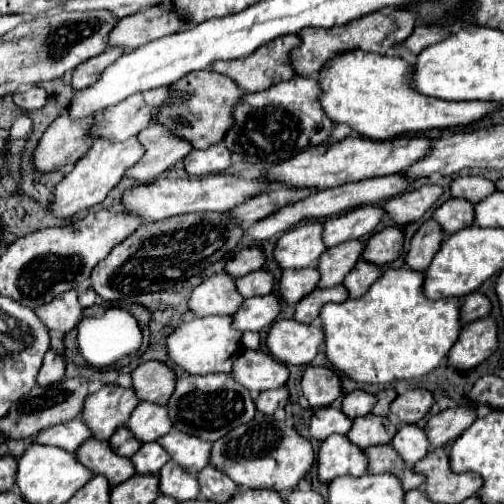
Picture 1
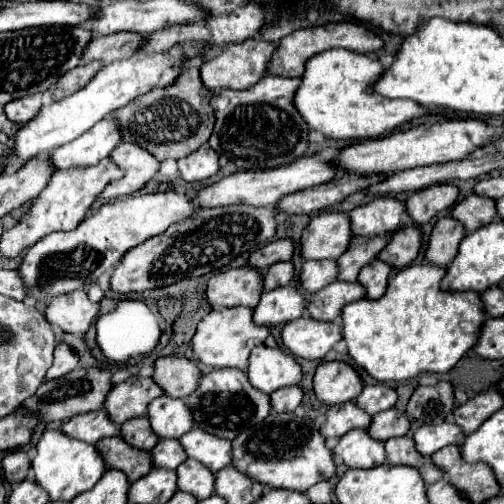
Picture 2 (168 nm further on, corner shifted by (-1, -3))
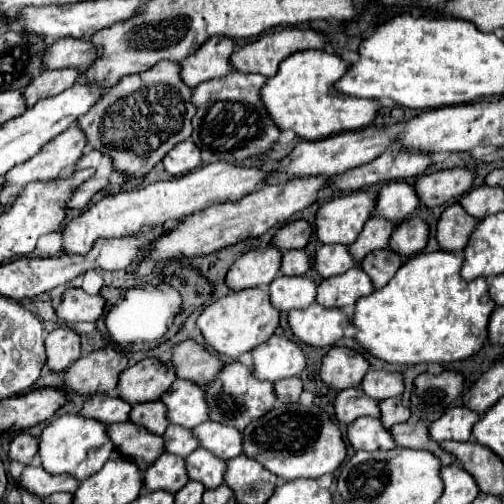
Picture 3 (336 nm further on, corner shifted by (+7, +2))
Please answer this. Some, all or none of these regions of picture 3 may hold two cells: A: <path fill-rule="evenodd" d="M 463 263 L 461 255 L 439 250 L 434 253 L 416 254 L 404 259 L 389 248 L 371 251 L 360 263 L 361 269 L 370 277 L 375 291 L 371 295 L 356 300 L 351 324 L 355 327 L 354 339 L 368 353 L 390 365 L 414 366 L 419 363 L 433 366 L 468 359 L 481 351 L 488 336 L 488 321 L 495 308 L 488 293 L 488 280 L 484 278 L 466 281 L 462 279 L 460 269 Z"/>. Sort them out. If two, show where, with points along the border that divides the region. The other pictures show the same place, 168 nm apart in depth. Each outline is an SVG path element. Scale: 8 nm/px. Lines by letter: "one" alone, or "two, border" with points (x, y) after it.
A: two, border (404, 259), (387, 282), (375, 289)

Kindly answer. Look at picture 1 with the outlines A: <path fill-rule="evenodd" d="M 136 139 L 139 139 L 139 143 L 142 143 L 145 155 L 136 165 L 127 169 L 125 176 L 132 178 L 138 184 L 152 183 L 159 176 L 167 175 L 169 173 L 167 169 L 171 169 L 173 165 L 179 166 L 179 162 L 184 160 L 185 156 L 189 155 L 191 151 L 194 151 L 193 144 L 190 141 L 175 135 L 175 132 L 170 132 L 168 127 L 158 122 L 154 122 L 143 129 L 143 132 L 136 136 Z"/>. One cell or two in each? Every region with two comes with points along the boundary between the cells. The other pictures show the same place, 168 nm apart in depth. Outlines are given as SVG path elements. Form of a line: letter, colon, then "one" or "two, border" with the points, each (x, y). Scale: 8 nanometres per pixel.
A: one

